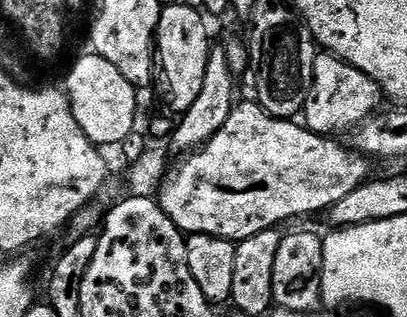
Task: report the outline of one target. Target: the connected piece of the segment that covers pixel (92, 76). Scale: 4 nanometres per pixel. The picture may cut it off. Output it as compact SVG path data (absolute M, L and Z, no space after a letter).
M87 53L68 71L68 87L66 94L68 103L72 106L74 117L86 133L86 137L101 149L114 148L120 145L126 136L137 130L136 123L136 95L137 88L132 86L110 61L106 61L101 55Z

